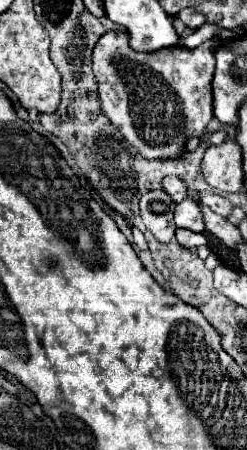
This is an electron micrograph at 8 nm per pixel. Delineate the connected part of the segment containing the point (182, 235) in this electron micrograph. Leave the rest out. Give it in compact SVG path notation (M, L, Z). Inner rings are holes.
M177 229L175 239L179 241L179 245L189 247L189 249L195 249L195 247L201 247L201 245L207 243L207 239L205 239L203 233L191 233L187 229Z

